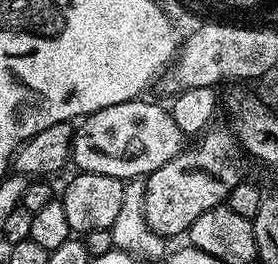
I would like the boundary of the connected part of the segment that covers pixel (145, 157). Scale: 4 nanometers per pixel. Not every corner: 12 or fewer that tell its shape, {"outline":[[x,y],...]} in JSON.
{"outline":[[147,97],[75,127],[80,172],[139,181],[185,149],[170,110]]}

